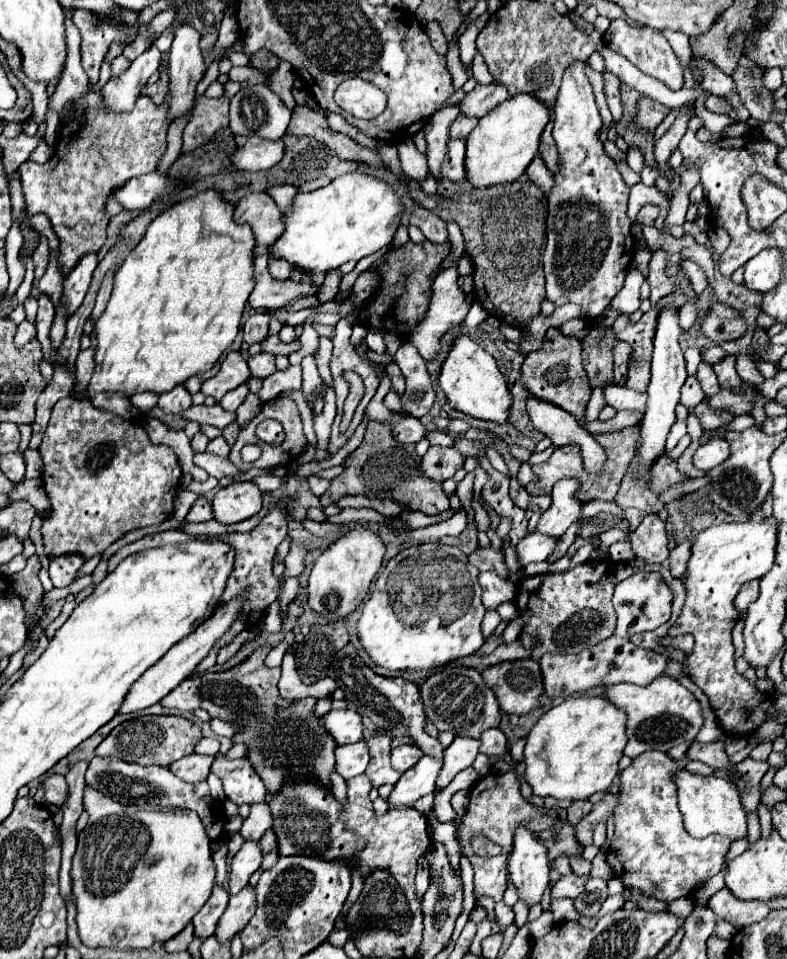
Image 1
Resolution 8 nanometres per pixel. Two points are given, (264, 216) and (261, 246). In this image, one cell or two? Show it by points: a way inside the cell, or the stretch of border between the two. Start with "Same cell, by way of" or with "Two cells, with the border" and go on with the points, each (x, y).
Same cell, by way of (262, 231)

